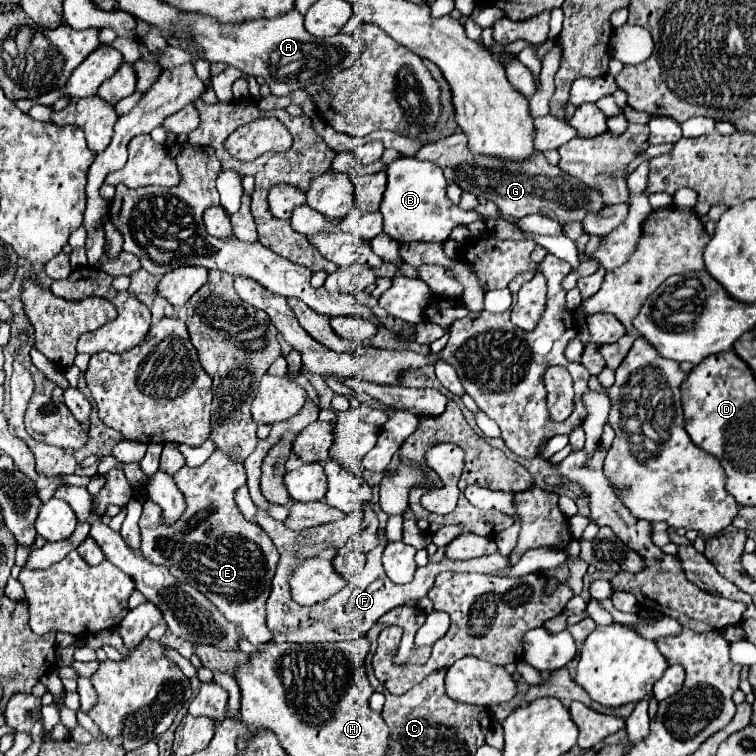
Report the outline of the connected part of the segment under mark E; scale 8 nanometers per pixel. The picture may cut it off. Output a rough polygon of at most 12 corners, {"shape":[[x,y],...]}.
{"shape":[[214,450],[173,478],[186,512],[142,554],[208,596],[254,646],[280,554]]}

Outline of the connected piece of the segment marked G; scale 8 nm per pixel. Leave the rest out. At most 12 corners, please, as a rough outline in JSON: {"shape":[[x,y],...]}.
{"shape":[[464,132],[422,146],[446,180],[528,214],[582,222],[602,194],[540,152],[532,162],[472,156]]}

